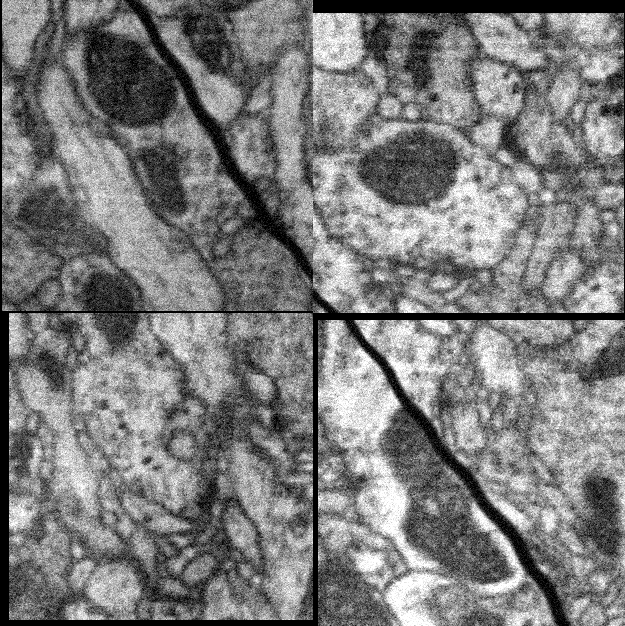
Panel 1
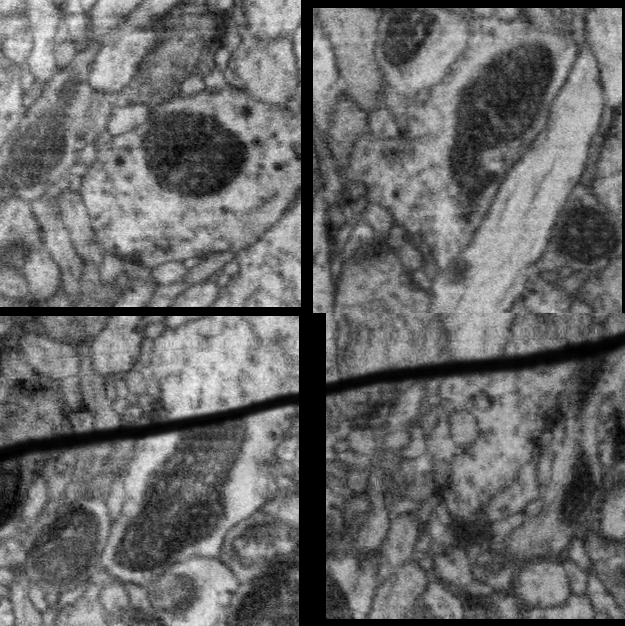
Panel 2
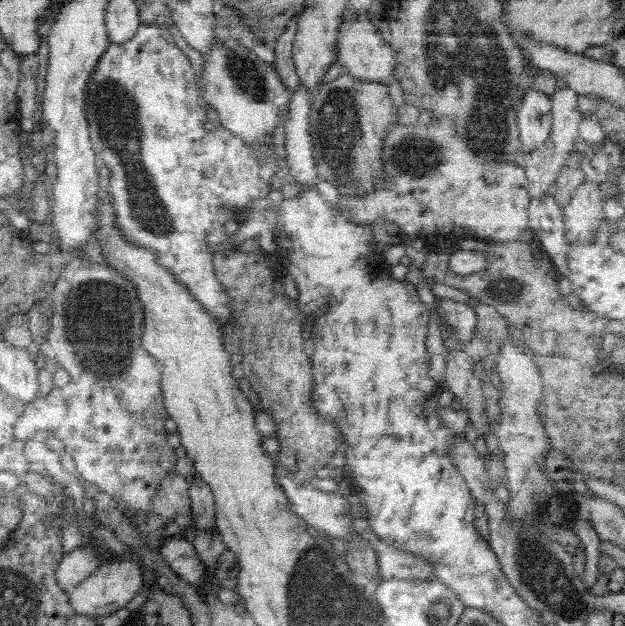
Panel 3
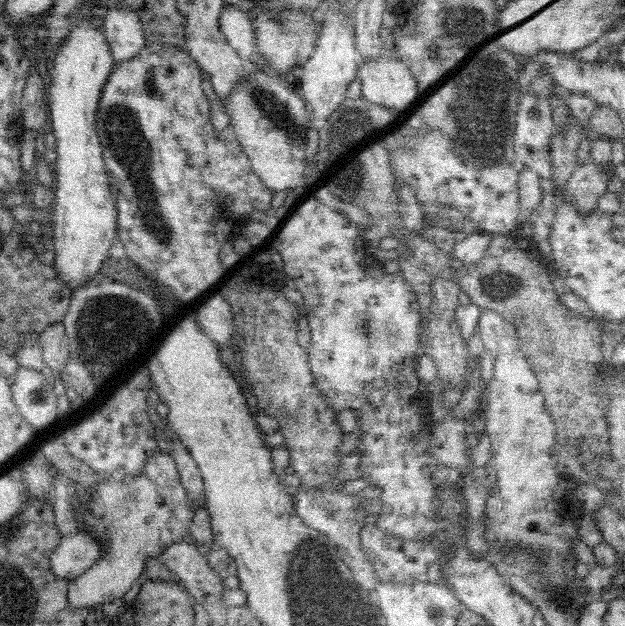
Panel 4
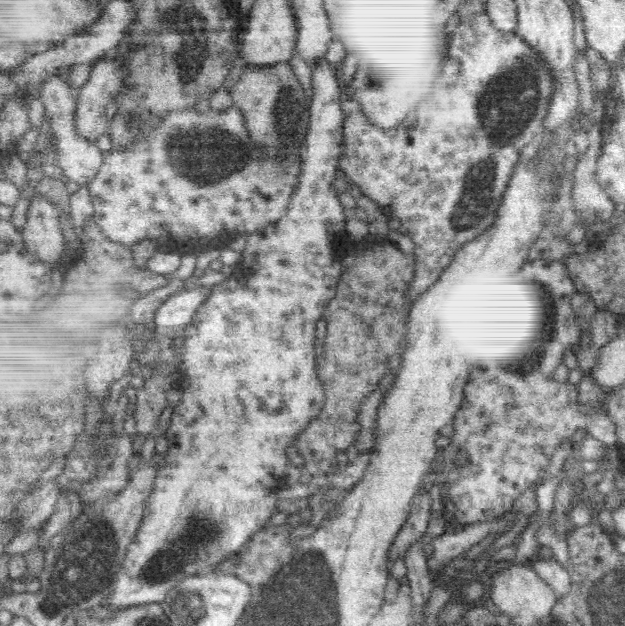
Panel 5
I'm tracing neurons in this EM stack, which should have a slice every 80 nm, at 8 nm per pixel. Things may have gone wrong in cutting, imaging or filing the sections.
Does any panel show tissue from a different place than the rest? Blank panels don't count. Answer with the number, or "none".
none

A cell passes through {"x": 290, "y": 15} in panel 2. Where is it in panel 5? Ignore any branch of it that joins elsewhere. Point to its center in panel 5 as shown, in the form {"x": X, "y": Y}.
{"x": 272, "y": 30}

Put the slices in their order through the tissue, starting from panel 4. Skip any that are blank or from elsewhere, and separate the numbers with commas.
4, 3, 5, 1, 2

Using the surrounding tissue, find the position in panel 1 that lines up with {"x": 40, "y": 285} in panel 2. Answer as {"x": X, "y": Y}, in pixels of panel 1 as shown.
{"x": 560, "y": 301}

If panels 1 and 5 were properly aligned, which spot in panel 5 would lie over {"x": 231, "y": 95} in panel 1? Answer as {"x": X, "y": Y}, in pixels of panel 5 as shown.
{"x": 380, "y": 88}

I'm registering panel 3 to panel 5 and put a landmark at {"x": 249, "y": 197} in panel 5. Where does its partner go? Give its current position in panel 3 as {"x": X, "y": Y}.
{"x": 375, "y": 197}

